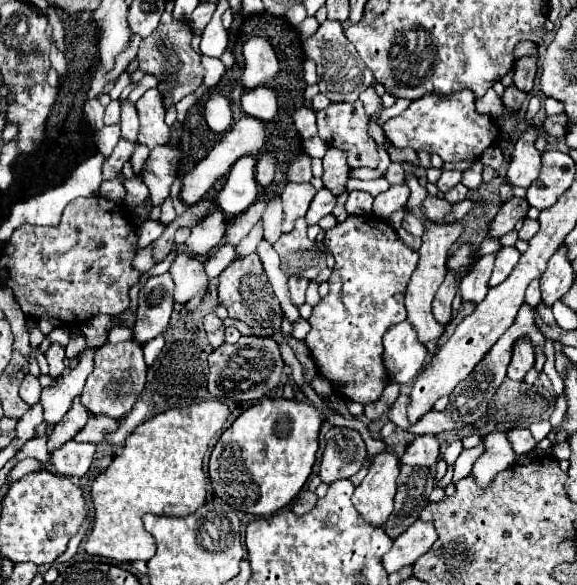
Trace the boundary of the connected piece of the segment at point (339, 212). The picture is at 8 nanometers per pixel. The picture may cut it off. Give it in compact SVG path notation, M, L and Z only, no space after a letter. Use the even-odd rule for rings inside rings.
M344 192L336 198L336 205L333 210L333 214L336 217L338 222L343 222L348 217L348 214L345 210L345 203L348 198L348 192Z

